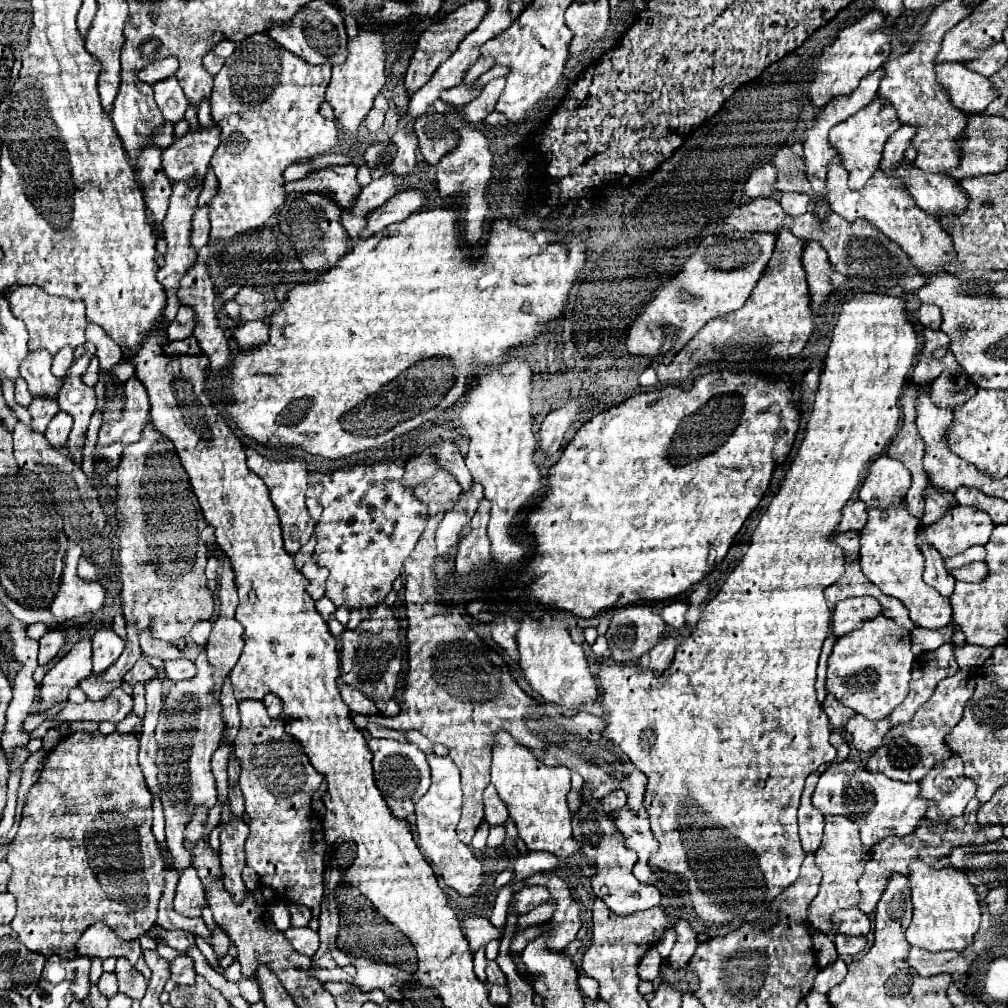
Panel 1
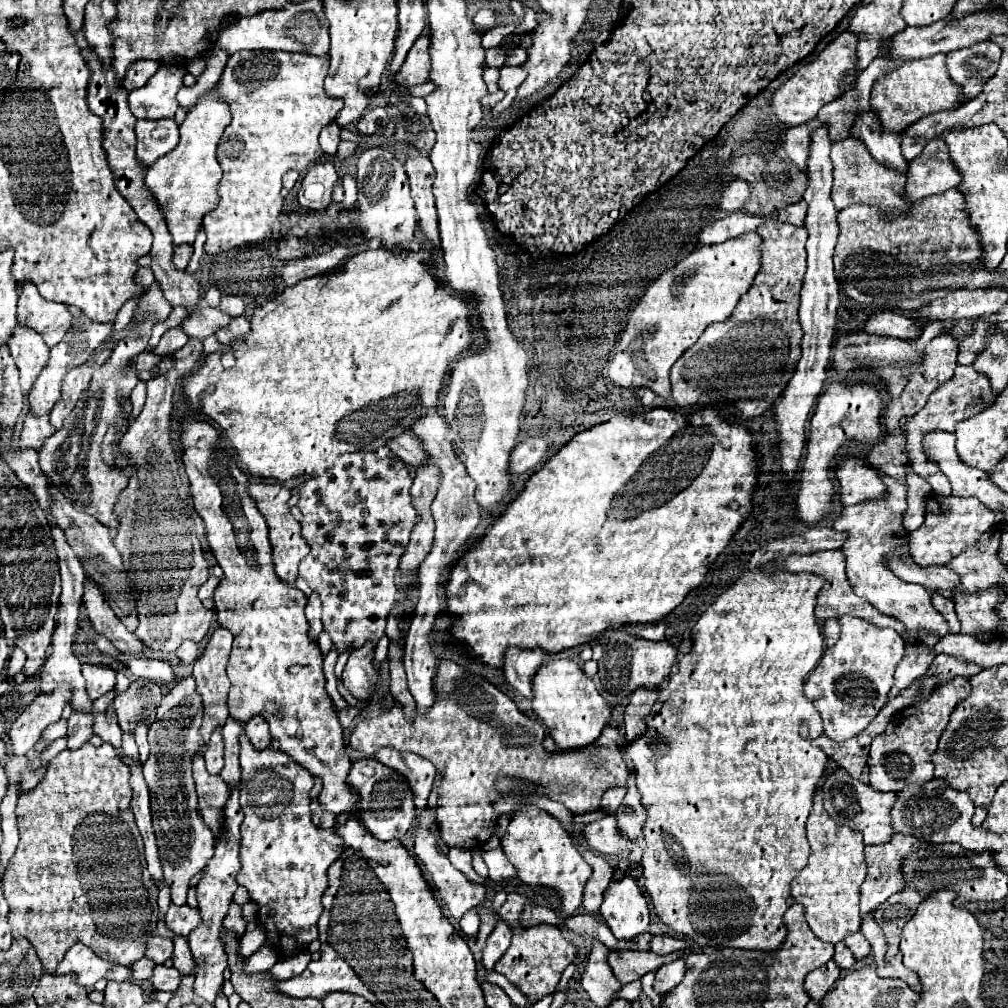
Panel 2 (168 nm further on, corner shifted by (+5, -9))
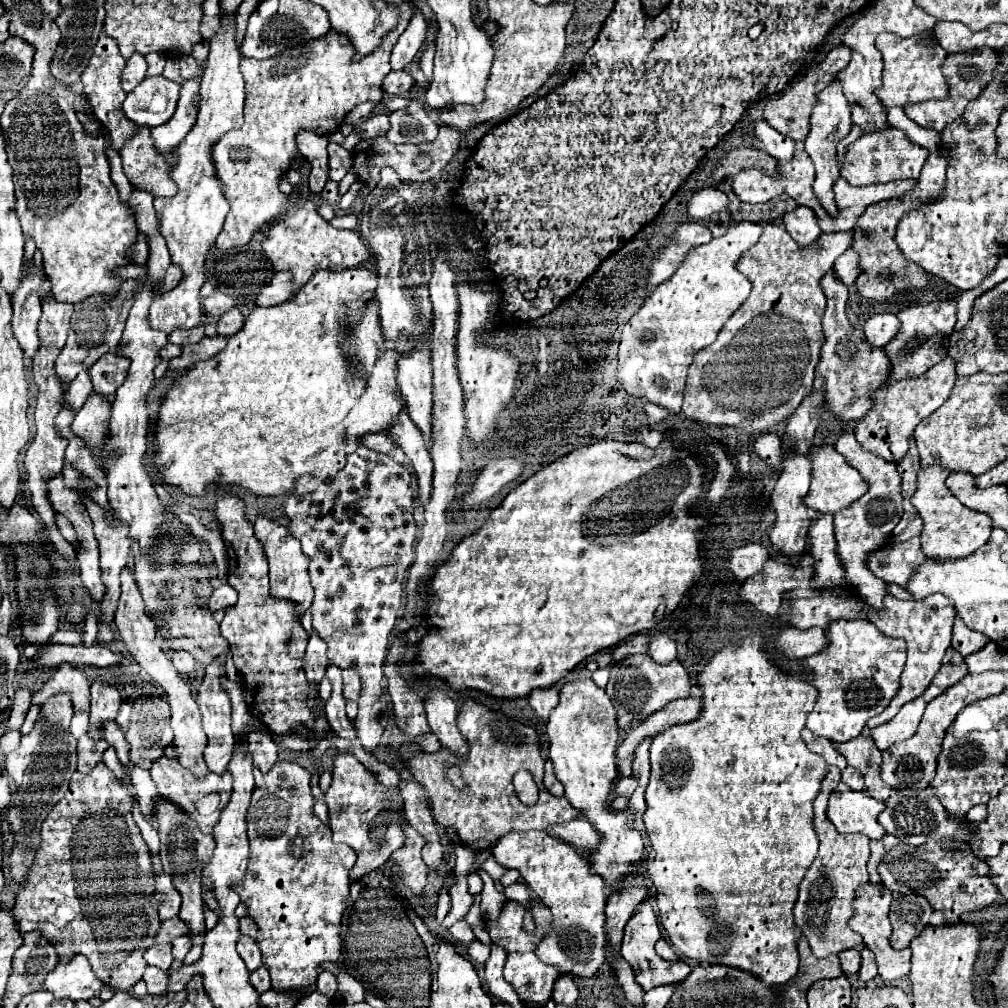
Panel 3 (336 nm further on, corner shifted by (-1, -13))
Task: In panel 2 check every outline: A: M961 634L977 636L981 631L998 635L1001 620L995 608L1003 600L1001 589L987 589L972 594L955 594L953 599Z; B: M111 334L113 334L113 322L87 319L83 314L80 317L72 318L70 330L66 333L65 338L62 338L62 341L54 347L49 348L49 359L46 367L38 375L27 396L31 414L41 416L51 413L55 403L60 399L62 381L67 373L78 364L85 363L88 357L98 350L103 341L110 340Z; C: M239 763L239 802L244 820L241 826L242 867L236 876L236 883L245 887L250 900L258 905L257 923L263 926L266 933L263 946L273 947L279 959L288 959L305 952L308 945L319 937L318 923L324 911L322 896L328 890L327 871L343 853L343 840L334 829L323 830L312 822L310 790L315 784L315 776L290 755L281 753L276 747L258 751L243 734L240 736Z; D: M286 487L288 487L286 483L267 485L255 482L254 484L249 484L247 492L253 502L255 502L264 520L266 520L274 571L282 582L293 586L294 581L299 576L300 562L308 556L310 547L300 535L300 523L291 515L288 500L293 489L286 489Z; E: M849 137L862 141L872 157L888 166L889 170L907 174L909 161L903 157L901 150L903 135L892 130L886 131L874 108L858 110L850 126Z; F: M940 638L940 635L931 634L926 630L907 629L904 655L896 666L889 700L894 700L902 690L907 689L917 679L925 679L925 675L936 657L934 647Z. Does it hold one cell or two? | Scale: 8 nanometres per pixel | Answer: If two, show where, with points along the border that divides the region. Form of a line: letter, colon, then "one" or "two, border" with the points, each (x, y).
A: one
B: one
C: one
D: one
E: one
F: one

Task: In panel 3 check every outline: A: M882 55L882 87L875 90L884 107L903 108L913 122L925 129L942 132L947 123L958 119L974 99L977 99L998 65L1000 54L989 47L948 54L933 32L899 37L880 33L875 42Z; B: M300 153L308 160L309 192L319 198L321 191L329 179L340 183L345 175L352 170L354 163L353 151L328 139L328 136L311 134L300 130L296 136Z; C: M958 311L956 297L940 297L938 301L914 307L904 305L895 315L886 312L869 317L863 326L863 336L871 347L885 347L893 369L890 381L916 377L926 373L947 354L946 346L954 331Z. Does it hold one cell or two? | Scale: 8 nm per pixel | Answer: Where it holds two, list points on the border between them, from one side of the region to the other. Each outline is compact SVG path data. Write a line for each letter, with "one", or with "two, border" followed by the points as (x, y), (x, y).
A: two, border (949, 54), (940, 67), (948, 86), (947, 98), (917, 102), (914, 105), (903, 108)
B: two, border (329, 140), (326, 146), (329, 178)
C: two, border (896, 314), (900, 323), (899, 331), (885, 346)

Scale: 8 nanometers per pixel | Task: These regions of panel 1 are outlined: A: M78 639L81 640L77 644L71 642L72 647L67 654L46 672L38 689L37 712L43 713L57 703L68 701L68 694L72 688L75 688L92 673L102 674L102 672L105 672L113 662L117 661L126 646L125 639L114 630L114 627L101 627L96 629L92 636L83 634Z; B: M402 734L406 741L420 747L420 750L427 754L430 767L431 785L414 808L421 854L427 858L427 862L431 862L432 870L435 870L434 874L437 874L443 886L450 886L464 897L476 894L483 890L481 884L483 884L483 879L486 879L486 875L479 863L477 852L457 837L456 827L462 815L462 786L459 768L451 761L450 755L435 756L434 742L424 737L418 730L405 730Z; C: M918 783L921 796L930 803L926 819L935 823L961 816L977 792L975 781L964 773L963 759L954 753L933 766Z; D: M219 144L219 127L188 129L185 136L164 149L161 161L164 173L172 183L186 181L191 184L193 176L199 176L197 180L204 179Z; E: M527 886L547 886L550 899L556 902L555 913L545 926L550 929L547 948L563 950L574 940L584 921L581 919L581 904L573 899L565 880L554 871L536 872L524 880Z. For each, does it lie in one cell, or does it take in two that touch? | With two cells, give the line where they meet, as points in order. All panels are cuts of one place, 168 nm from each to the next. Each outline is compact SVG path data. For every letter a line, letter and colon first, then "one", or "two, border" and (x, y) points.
A: two, border (92, 636), (91, 654), (92, 672)
B: one
C: one
D: one
E: one

